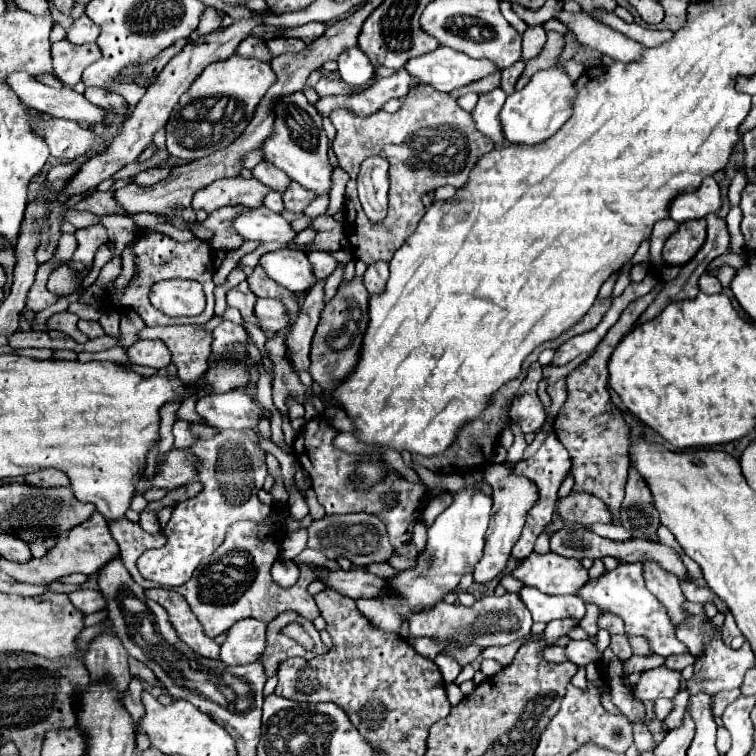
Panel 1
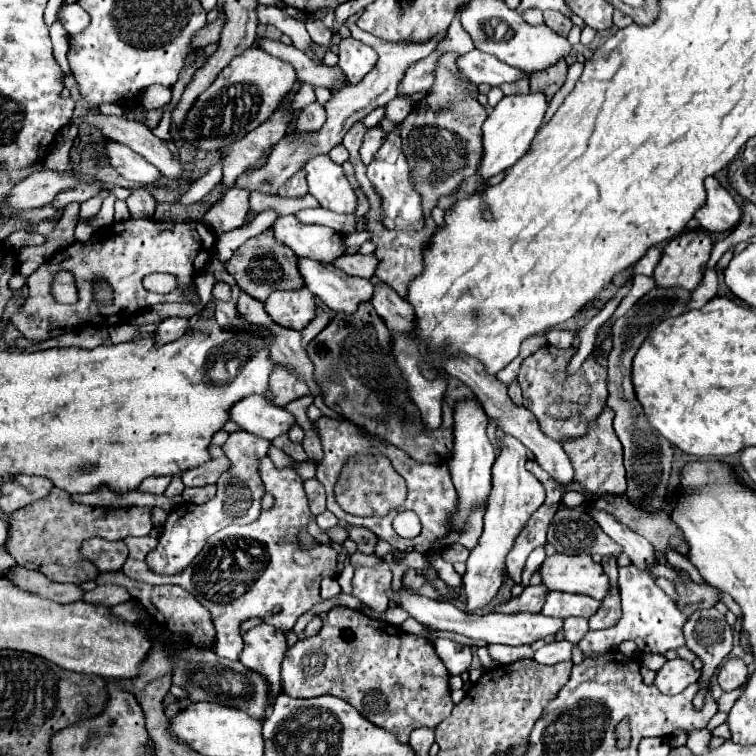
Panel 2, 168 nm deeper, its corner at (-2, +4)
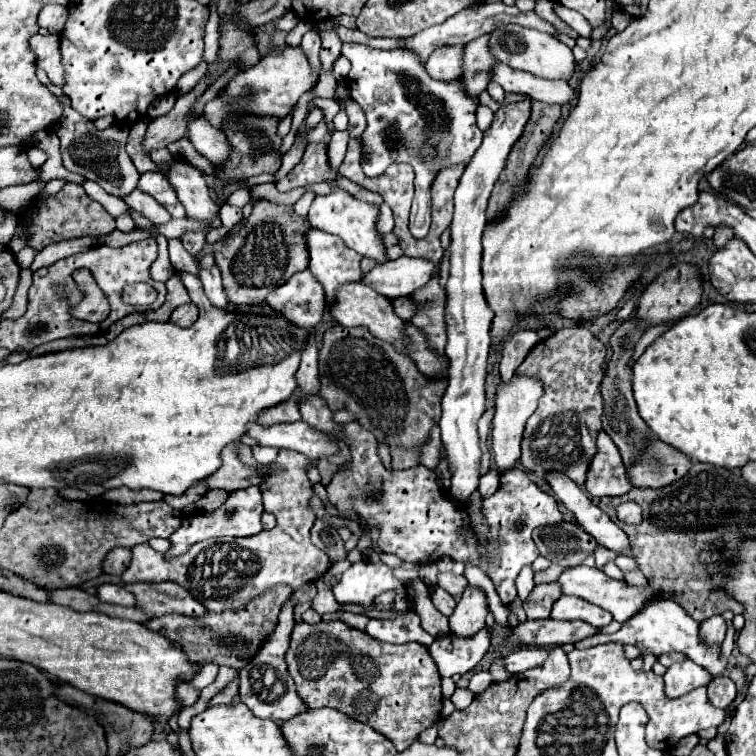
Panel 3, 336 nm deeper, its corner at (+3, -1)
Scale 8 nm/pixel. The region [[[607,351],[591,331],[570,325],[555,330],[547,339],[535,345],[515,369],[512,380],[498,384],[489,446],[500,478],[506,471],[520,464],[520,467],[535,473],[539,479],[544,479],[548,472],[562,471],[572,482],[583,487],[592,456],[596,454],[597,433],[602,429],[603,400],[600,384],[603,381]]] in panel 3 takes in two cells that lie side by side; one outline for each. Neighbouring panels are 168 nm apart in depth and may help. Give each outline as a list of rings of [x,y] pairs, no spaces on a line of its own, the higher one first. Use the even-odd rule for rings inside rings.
[[[570,325],[568,328],[555,330],[547,339],[540,341],[515,369],[514,377],[535,378],[541,382],[544,390],[536,410],[529,416],[524,427],[519,459],[520,467],[524,470],[535,473],[539,479],[544,479],[548,472],[562,471],[572,482],[583,487],[592,456],[596,454],[597,433],[602,429],[603,400],[600,384],[603,381],[607,351],[591,331]]]
[[[526,376],[513,377],[508,383],[500,383],[496,392],[496,410],[492,421],[492,432],[490,433],[489,446],[496,464],[499,477],[503,477],[506,471],[512,470],[519,464],[521,459],[521,442],[523,440],[524,427],[527,419],[538,406],[539,398],[543,395],[543,386],[535,378]]]

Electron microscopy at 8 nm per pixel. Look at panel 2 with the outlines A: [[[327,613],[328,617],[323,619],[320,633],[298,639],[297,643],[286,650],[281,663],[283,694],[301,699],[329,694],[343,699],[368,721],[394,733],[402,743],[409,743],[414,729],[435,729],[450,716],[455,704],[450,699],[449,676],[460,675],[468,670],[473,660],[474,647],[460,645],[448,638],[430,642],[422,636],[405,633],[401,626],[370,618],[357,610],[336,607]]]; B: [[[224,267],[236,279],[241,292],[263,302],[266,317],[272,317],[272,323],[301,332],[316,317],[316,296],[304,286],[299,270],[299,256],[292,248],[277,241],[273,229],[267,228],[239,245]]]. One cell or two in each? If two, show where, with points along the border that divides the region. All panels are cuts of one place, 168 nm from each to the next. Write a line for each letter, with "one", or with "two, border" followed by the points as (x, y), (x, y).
A: two, border (433, 642), (435, 653), (449, 675)
B: two, border (303, 286), (295, 289), (277, 289), (265, 299), (265, 302)

